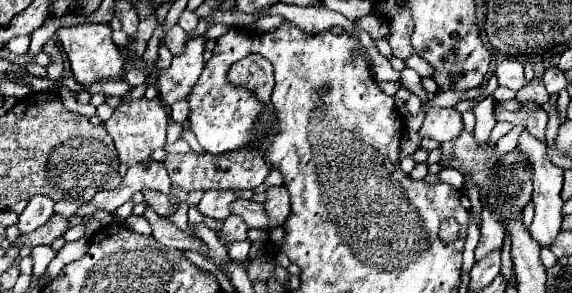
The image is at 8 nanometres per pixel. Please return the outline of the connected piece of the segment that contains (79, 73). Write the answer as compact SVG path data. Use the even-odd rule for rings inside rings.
M81 22L81 24L73 24L73 26L61 26L55 36L65 50L67 58L71 62L73 78L79 84L91 86L93 82L99 82L99 80L117 80L123 76L125 58L123 58L121 50L111 40L111 26L109 24L105 24L105 22Z

